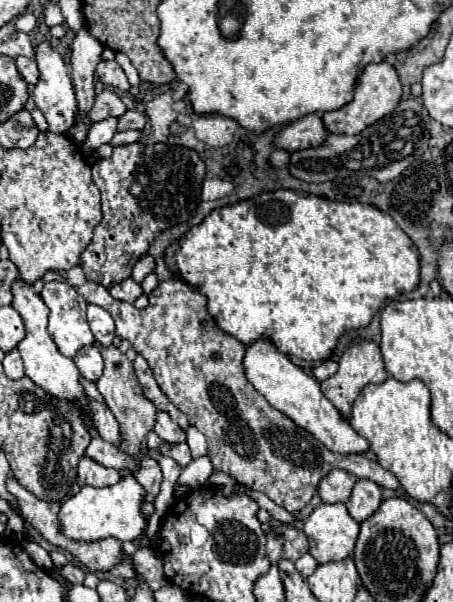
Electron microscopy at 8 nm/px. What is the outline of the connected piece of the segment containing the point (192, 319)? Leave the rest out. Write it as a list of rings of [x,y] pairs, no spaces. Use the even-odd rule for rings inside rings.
[[[181,278],[159,282],[159,286],[149,294],[149,306],[145,310],[139,310],[133,304],[125,304],[121,300],[113,300],[113,296],[109,296],[109,290],[97,282],[85,282],[77,288],[77,292],[87,302],[97,304],[111,314],[111,318],[115,320],[117,334],[123,340],[129,340],[135,352],[149,362],[153,376],[159,388],[165,392],[165,396],[189,418],[191,426],[205,434],[205,438],[209,440],[209,458],[215,472],[229,472],[229,476],[233,476],[237,482],[267,494],[275,504],[283,506],[287,512],[299,512],[305,504],[309,504],[311,496],[317,492],[319,482],[333,468],[347,470],[357,478],[373,480],[383,488],[399,488],[397,478],[385,468],[381,468],[375,460],[367,460],[361,454],[331,452],[307,430],[299,428],[285,414],[271,408],[269,402],[255,392],[253,384],[249,384],[249,380],[243,374],[241,358],[245,356],[245,344],[229,336],[227,332],[221,332],[221,328],[207,312],[205,296],[189,284],[185,284]]]

